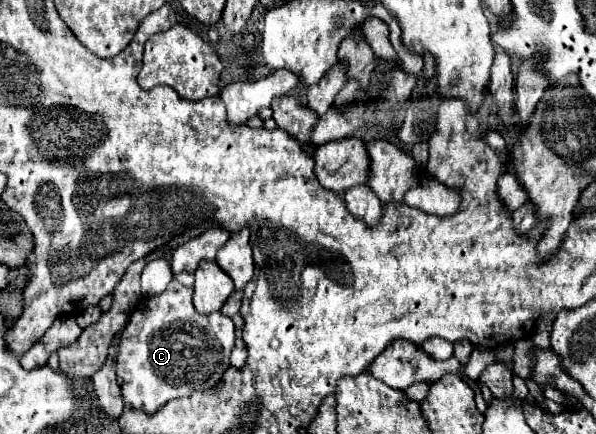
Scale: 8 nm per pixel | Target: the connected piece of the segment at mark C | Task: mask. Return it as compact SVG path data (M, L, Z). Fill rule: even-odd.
M171 280L165 292L139 300L121 332L117 376L123 380L121 396L125 406L151 416L173 398L215 386L229 368L233 342L233 320L221 312L199 314L193 306L193 288Z

